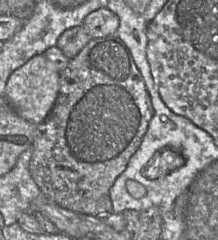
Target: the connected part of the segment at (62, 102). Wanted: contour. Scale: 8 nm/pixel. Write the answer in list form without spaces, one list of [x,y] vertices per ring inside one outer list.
[[[116,34],[91,39],[75,57],[69,60],[66,68],[59,73],[59,91],[56,101],[47,117],[35,128],[34,139],[31,145],[32,157],[29,164],[29,171],[40,189],[41,195],[76,214],[101,217],[112,213],[112,202],[109,191],[139,148],[152,116],[153,107],[150,95],[147,92],[143,77],[125,43]]]

